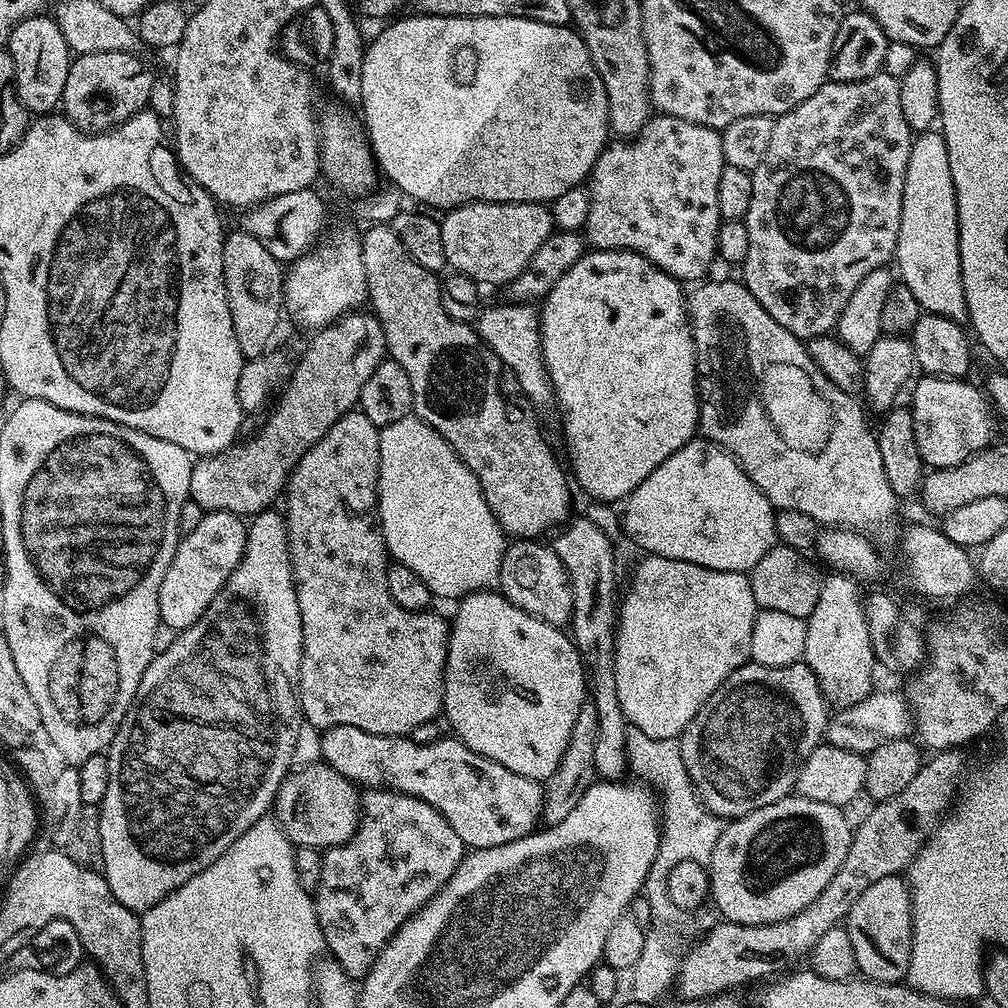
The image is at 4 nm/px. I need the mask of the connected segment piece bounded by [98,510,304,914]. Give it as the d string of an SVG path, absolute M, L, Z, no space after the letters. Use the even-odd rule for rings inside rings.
M276 510L259 512L251 517L248 524L246 550L242 562L238 562L230 578L218 590L214 602L198 618L196 624L183 629L177 635L170 650L157 652L142 674L142 682L132 699L132 705L124 715L120 729L114 734L112 743L106 749L110 766L110 782L106 786L106 798L98 805L101 826L102 875L108 881L110 890L122 906L131 908L137 914L143 914L158 902L165 900L174 890L181 888L194 874L206 870L215 860L233 844L238 837L246 834L254 822L258 822L273 807L276 791L288 775L296 755L296 739L302 723L300 698L297 681L300 679L300 663L304 657L302 646L302 614L298 614L298 594L292 577L292 559L288 549L288 528L284 525L284 516Z

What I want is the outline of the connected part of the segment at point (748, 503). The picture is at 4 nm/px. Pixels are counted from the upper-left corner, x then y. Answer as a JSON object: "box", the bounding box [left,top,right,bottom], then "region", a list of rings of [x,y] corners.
{"box":[623,438,778,574],"region":[[[693,438],[682,450],[674,450],[662,466],[658,466],[623,501],[624,532],[641,548],[641,553],[694,562],[710,570],[748,574],[762,556],[778,544],[776,538],[777,509],[754,486],[754,482],[738,466],[735,458],[711,440]]]}

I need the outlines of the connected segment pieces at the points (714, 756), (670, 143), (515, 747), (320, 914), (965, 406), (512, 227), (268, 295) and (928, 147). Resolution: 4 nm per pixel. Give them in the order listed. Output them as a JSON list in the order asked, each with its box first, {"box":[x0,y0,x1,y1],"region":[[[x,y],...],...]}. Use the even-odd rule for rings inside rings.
[{"box":[678,662,830,818],"region":[[[749,662],[734,670],[734,674],[714,690],[702,710],[698,710],[696,717],[678,737],[682,762],[700,801],[716,816],[735,818],[762,806],[770,806],[789,795],[795,789],[798,770],[822,743],[829,715],[830,705],[806,663],[771,668]]]},{"box":[582,114,724,282],"region":[[[663,114],[653,115],[646,126],[638,135],[631,138],[621,139],[620,144],[609,143],[600,151],[600,157],[596,160],[596,165],[592,167],[590,183],[587,185],[588,197],[590,198],[590,214],[586,218],[582,229],[587,243],[593,249],[606,252],[637,252],[646,257],[650,262],[654,262],[666,274],[670,274],[674,279],[687,282],[700,282],[709,275],[708,267],[712,263],[717,263],[716,247],[718,246],[718,230],[722,223],[720,211],[718,210],[718,182],[722,178],[724,169],[724,155],[722,154],[722,138],[720,132],[714,128],[707,128],[694,122],[686,122],[682,118],[665,116]]]},{"box":[442,590,586,782],"region":[[[485,590],[472,592],[463,597],[455,605],[456,617],[451,617],[448,630],[448,653],[444,663],[444,706],[442,712],[448,716],[455,739],[461,740],[466,747],[506,766],[506,770],[514,770],[514,774],[522,774],[531,780],[547,782],[558,770],[558,762],[562,762],[562,754],[566,750],[566,742],[570,742],[570,730],[574,730],[574,718],[578,718],[578,710],[586,703],[586,665],[580,658],[580,651],[573,644],[567,631],[550,626],[530,614],[526,610],[518,610],[499,591]]]},{"box":[314,788,466,982],"region":[[[382,788],[367,789],[360,798],[360,825],[356,827],[356,833],[345,844],[339,844],[338,846],[327,849],[322,855],[322,882],[320,883],[319,890],[314,893],[314,899],[316,902],[316,917],[324,935],[327,955],[335,960],[338,966],[342,966],[342,970],[346,970],[346,974],[353,982],[363,981],[364,977],[368,975],[368,971],[374,966],[378,954],[388,945],[394,933],[427,900],[434,898],[436,891],[452,877],[454,870],[464,861],[465,855],[466,845],[462,842],[462,838],[458,838],[458,834],[454,834],[454,826],[450,826],[450,822],[446,822],[446,818],[442,818],[442,814],[437,808],[430,806],[426,802],[422,802],[418,798],[407,796],[405,792],[394,792]]]},{"box":[910,376,994,469],"region":[[[946,376],[919,377],[911,389],[910,407],[914,418],[914,438],[918,442],[918,454],[929,469],[949,468],[966,462],[976,452],[993,443],[992,418],[994,408],[981,389],[975,388],[964,378]]]},{"box":[440,200,554,286],"region":[[[478,200],[445,211],[440,226],[442,242],[447,245],[447,267],[470,277],[480,286],[503,286],[518,278],[518,274],[528,269],[528,263],[534,258],[534,254],[538,254],[542,242],[546,242],[546,238],[554,231],[548,204],[496,204],[493,200]]]},{"box":[222,230,284,360],"region":[[[237,230],[237,232],[229,231],[224,238],[224,249],[222,250],[222,258],[224,259],[224,285],[226,286],[226,294],[228,295],[228,305],[230,306],[230,322],[234,322],[234,338],[238,338],[238,350],[242,350],[245,360],[253,360],[259,356],[265,355],[269,351],[268,343],[272,340],[272,335],[276,332],[276,327],[280,324],[280,316],[284,312],[284,273],[281,261],[274,258],[274,254],[270,254],[270,250],[266,250],[266,246],[262,246],[262,242],[258,242],[258,238],[254,238],[249,232]]]},{"box":[894,130,967,324],"region":[[[939,130],[919,133],[913,139],[910,162],[906,162],[894,264],[900,267],[899,279],[910,286],[925,313],[945,316],[959,324],[967,321],[966,290],[962,286],[960,265],[958,206],[954,182],[950,178],[950,154],[946,150],[946,138]]]}]

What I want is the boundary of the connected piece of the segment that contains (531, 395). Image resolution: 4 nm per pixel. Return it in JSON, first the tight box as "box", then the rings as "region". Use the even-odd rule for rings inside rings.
{"box":[474,302,552,406],"region":[[[499,302],[493,308],[481,311],[474,327],[483,343],[499,358],[501,365],[520,379],[520,388],[528,395],[527,403],[532,406],[552,404],[552,383],[544,365],[542,338],[540,337],[540,314],[532,304],[510,304]]]}

